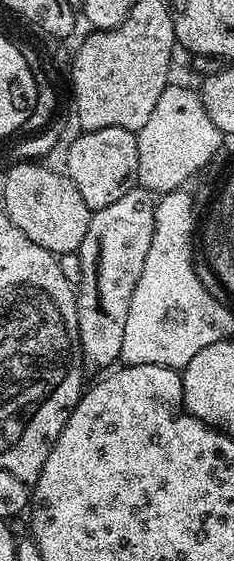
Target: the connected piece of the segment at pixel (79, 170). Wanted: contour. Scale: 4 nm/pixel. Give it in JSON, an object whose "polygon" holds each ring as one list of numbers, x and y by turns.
{"polygon":[[111,127,110,129,94,129,93,131,81,130,79,134,80,136,69,145,68,152,64,155,62,167,68,179,74,181,78,193,82,193,82,201,86,201,89,209,92,212,101,211,106,209,106,205,114,205,114,201,118,201,118,197,130,193,130,189,139,184,137,132]]}

